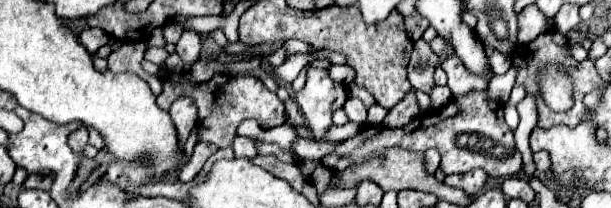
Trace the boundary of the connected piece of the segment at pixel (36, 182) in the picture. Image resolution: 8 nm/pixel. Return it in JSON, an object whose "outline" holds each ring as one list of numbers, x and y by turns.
{"outline":[[29,174,23,182,23,188,39,188,39,190,51,190,53,178,45,174]]}

